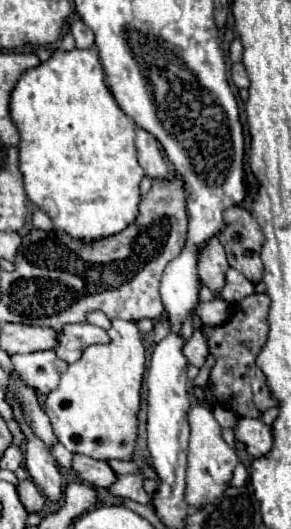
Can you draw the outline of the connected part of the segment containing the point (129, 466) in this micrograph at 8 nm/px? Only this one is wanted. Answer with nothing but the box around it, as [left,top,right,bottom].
[108,461,138,475]

